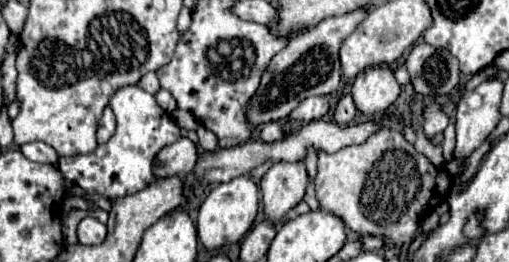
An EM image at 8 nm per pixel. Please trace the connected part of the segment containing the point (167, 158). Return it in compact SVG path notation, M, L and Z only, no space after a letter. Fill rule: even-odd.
M181 138L179 142L167 146L167 150L159 152L155 158L155 174L159 178L167 178L171 174L185 176L193 170L197 162L197 146L189 138Z

